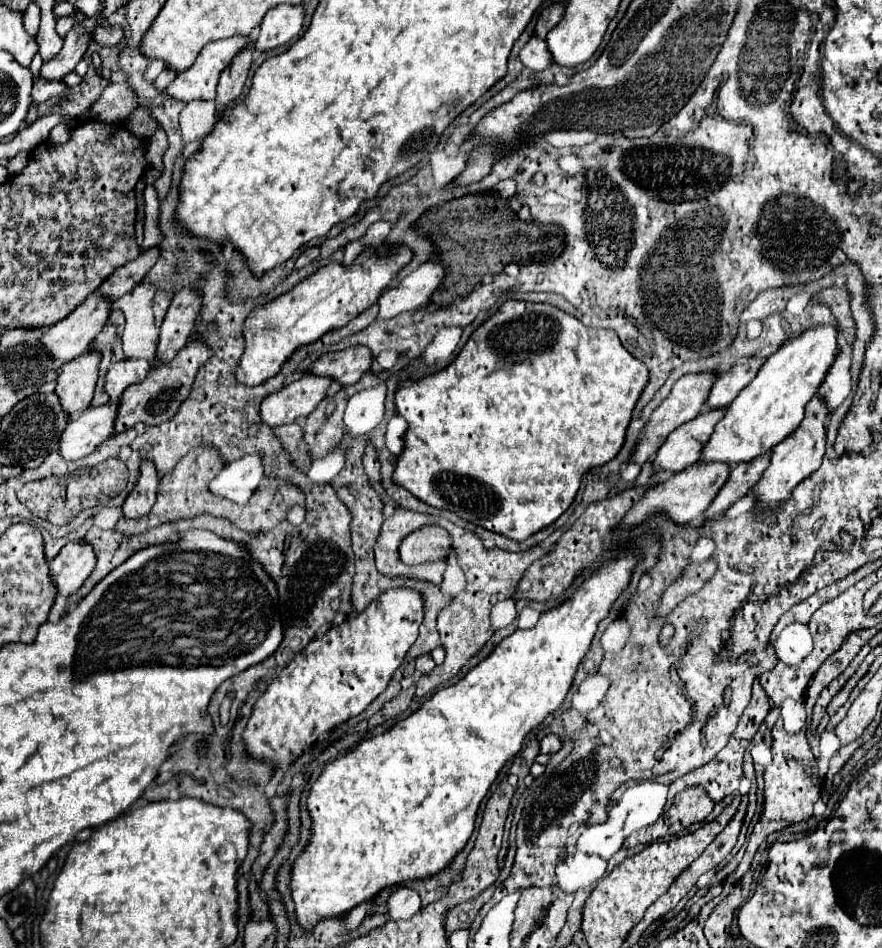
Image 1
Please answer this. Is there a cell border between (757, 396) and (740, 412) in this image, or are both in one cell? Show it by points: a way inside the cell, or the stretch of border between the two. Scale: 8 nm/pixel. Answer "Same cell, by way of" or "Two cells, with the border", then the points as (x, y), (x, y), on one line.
Same cell, by way of (753, 411)

